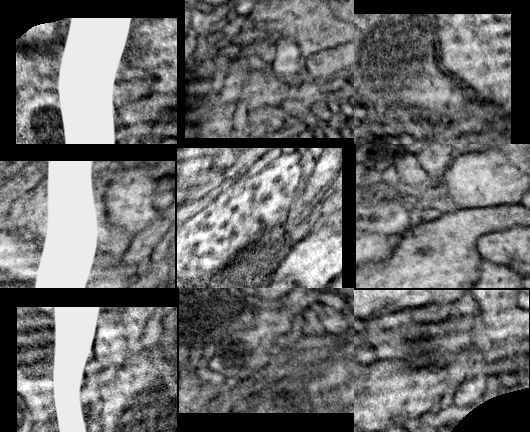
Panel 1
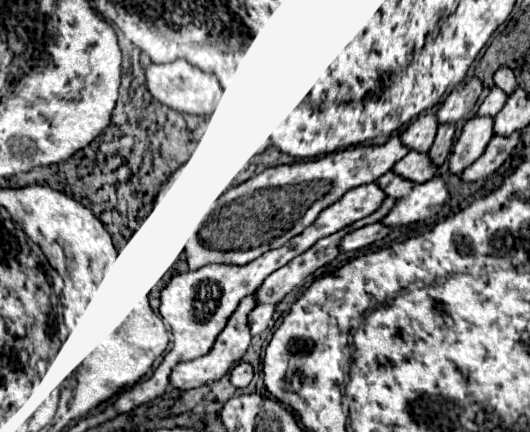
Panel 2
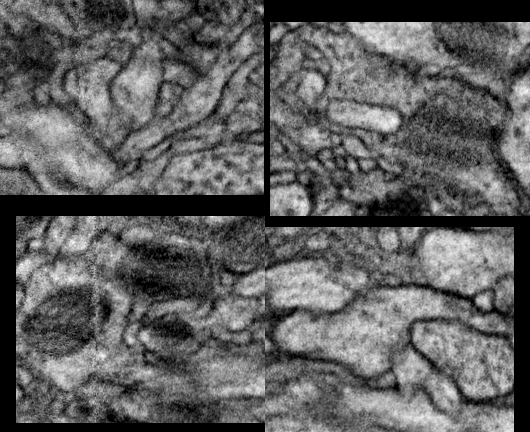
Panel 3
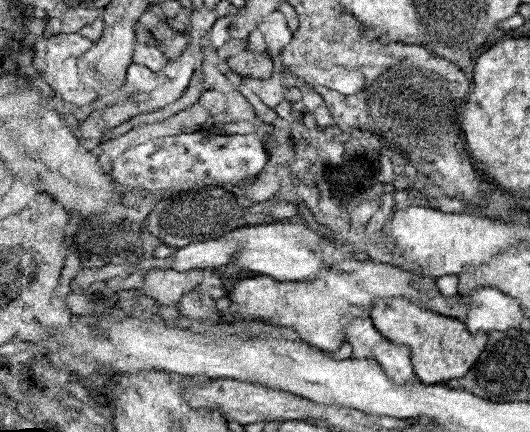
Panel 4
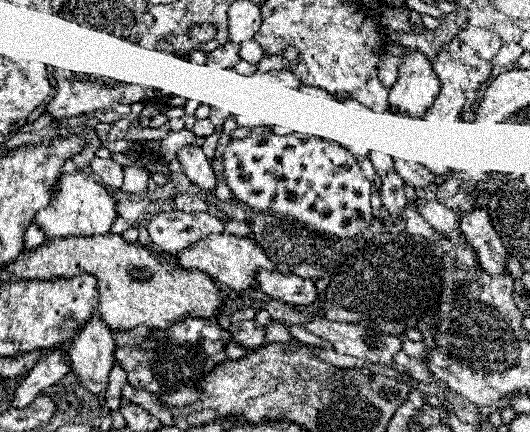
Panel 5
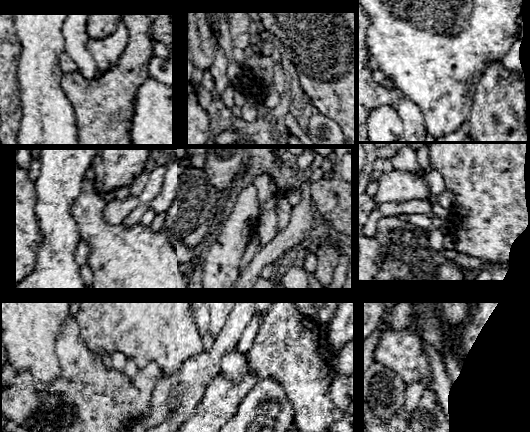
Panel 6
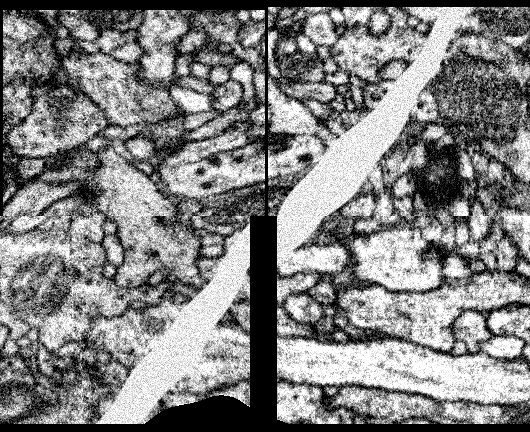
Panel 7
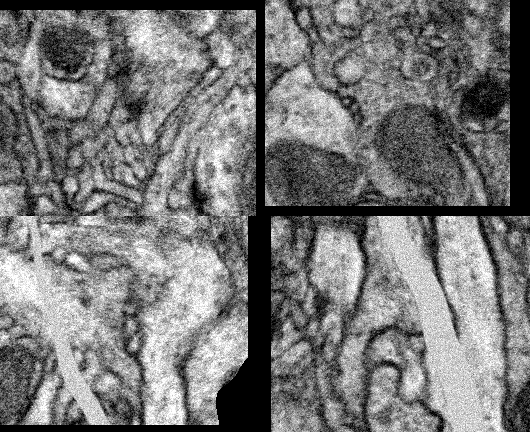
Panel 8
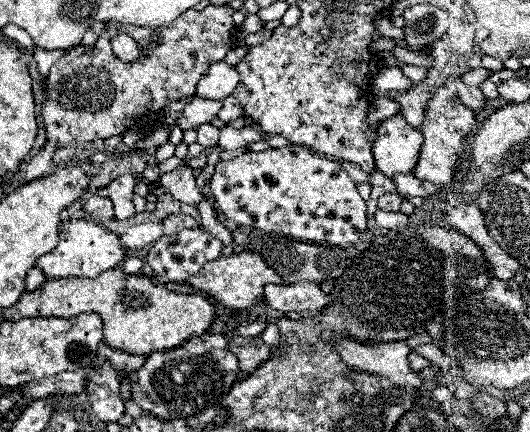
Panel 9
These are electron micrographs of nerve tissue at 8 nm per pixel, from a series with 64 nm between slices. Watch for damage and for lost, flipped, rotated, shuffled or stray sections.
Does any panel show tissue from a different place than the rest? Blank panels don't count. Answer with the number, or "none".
2

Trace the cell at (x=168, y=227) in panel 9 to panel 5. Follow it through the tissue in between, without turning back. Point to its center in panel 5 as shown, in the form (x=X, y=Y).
(x=188, y=203)

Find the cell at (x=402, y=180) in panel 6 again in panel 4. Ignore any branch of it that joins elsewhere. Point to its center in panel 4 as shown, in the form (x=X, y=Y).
(x=276, y=35)

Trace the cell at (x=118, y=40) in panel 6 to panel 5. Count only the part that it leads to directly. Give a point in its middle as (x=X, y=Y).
(x=91, y=354)

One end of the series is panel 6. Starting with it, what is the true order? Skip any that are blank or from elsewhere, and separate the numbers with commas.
6, 8, 7, 4, 3, 1, 5, 9

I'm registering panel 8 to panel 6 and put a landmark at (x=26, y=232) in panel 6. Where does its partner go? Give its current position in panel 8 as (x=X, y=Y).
(x=193, y=369)

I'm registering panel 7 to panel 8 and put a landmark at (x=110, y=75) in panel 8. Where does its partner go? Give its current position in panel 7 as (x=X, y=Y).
(x=141, y=49)

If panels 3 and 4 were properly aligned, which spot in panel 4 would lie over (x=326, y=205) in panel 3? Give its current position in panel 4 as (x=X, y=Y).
(x=280, y=159)

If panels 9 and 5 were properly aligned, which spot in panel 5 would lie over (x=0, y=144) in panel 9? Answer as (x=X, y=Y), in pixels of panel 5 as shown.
(x=12, y=100)

